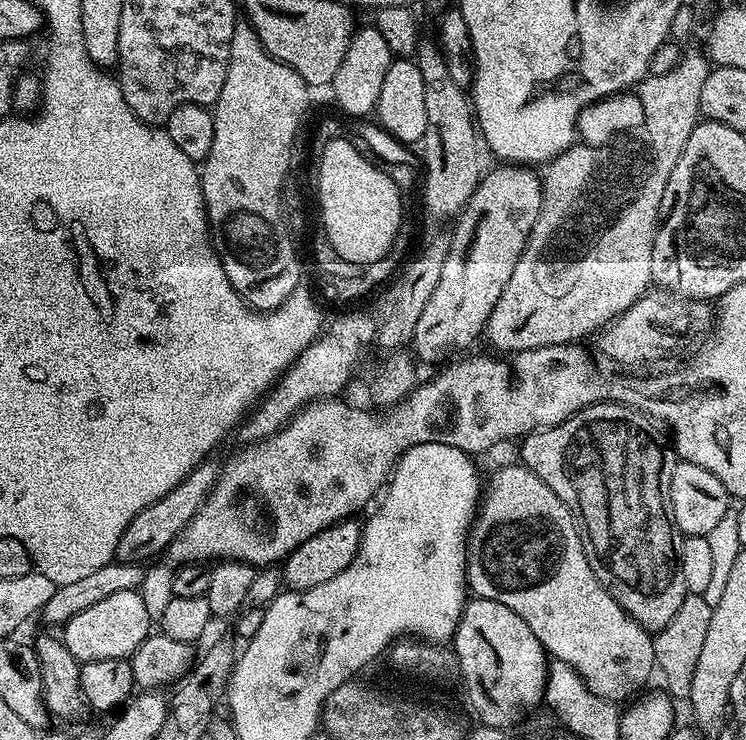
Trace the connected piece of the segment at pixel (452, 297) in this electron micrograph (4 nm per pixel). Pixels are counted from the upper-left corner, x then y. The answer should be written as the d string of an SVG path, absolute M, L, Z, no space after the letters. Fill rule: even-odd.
M505 163L483 173L480 184L468 199L458 219L456 229L450 232L451 242L449 254L446 255L445 266L442 267L441 281L431 294L426 308L419 315L417 326L410 341L410 348L416 351L415 359L424 364L443 365L453 358L459 357L476 339L481 339L487 329L488 319L498 306L498 298L502 298L502 290L506 290L506 282L510 282L510 274L514 274L514 266L518 266L518 258L530 238L530 230L538 218L538 210L542 206L542 180L532 173L528 166L517 166Z

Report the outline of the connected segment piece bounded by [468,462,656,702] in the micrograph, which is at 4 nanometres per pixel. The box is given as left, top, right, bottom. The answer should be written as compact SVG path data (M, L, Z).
M515 463L498 469L489 480L487 477L478 515L470 525L468 533L468 586L471 595L490 598L494 602L502 602L502 606L510 606L510 610L514 610L514 614L518 614L518 618L522 618L522 622L526 622L526 626L530 626L530 630L534 630L534 638L538 638L538 642L542 642L549 657L552 660L561 660L569 664L587 682L589 690L598 694L602 699L621 702L620 700L626 699L627 696L630 696L629 698L635 697L641 691L639 688L651 678L652 672L654 676L656 659L652 645L653 633L647 632L637 620L630 618L630 614L626 614L626 610L622 610L620 603L605 590L602 582L598 582L598 578L584 553L584 538L578 527L578 521L573 516L572 511L564 505L562 498L558 498L558 494L554 494L554 490L550 490L550 486L546 486L546 482L542 482L542 478L538 478L538 474L534 474L529 468L524 467L523 463Z

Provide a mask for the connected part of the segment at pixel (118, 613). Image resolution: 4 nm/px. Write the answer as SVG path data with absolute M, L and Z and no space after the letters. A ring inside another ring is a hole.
M122 590L74 614L74 618L63 625L62 639L70 654L74 654L74 658L81 662L106 658L122 660L131 658L134 650L138 650L141 642L150 635L151 628L148 627L153 627L153 624L153 620L146 614L146 602L142 602L139 591Z

